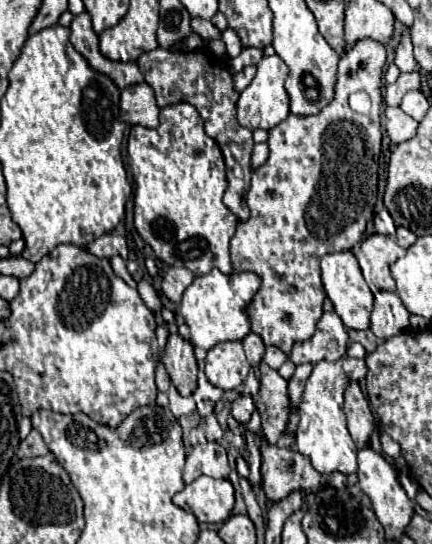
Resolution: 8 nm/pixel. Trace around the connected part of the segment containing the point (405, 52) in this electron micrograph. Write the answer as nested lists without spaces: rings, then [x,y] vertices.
[[[406,27],[400,35],[400,43],[396,47],[396,57],[394,65],[400,71],[414,71],[416,69],[416,59],[412,55],[412,41],[410,41],[410,27]]]

